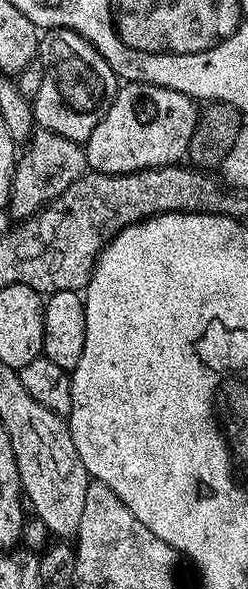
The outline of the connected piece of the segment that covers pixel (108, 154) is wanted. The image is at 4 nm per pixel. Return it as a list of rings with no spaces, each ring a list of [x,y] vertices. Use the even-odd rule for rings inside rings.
[[[125,83],[113,94],[101,122],[91,131],[88,141],[84,142],[85,160],[94,173],[134,173],[140,169],[158,169],[161,165],[178,164],[188,154],[191,135],[199,109],[194,98],[183,95],[174,89],[146,85],[144,83]]]

